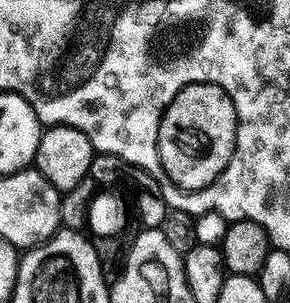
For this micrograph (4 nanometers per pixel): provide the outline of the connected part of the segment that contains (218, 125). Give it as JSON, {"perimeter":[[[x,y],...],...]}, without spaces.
{"perimeter":[[[196,82],[187,84],[171,100],[171,104],[165,109],[164,116],[159,124],[159,160],[165,170],[165,175],[180,189],[186,192],[201,190],[209,186],[222,173],[229,169],[229,161],[233,155],[233,149],[237,146],[237,113],[235,104],[227,92],[223,92],[221,86],[210,82]]]}

